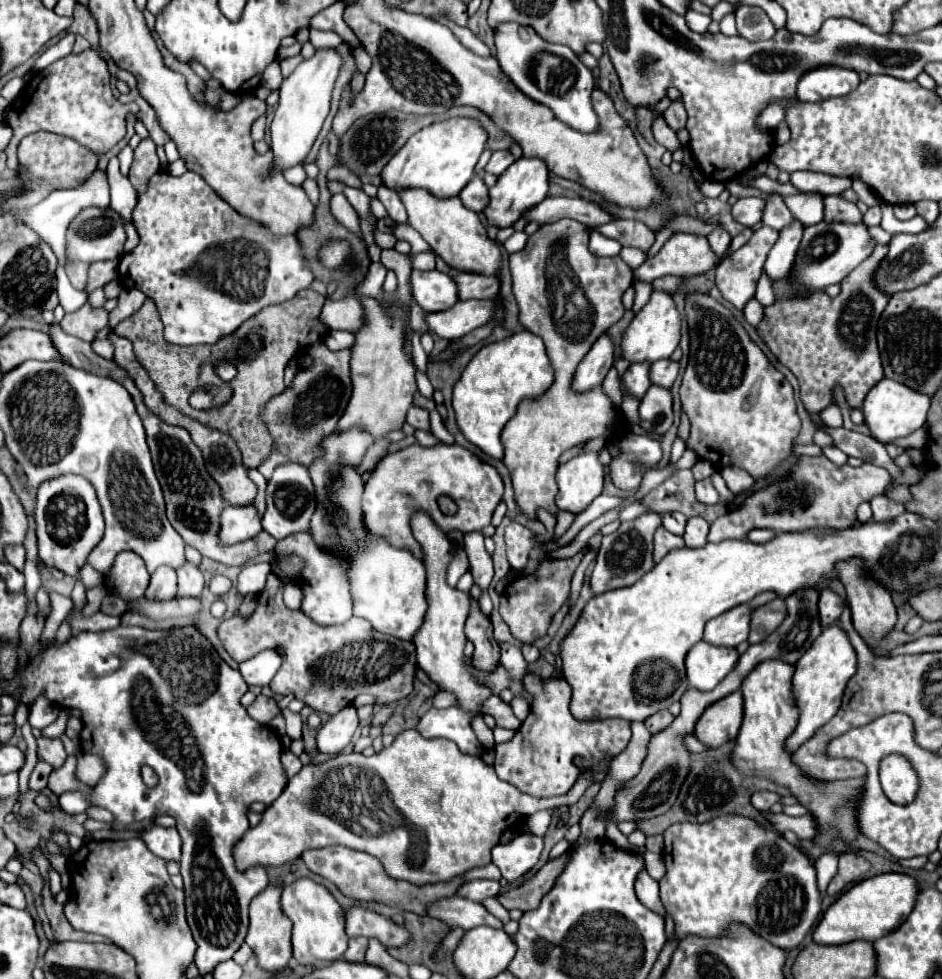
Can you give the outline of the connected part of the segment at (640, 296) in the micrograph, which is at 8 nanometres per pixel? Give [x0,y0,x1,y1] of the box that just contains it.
[632,282,652,314]

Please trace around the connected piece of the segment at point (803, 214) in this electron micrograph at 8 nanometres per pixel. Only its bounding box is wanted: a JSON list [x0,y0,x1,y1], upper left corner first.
[782,194,824,226]

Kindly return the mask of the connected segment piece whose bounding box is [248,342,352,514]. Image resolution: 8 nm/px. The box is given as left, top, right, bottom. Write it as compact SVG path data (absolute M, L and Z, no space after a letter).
M322 342L314 344L310 348L312 354L312 368L302 368L292 388L286 388L282 394L270 400L268 408L264 410L264 422L268 424L268 430L274 438L272 456L258 468L248 470L252 482L258 486L258 496L254 500L254 506L260 514L266 510L266 480L272 478L272 470L284 462L300 462L302 466L310 466L316 458L322 456L322 440L334 432L336 422L340 420L350 394L352 394L352 382L350 382L350 348L332 352Z

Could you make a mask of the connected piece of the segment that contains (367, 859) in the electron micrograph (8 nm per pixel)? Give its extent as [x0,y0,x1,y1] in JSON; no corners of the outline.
[302,846,500,914]

